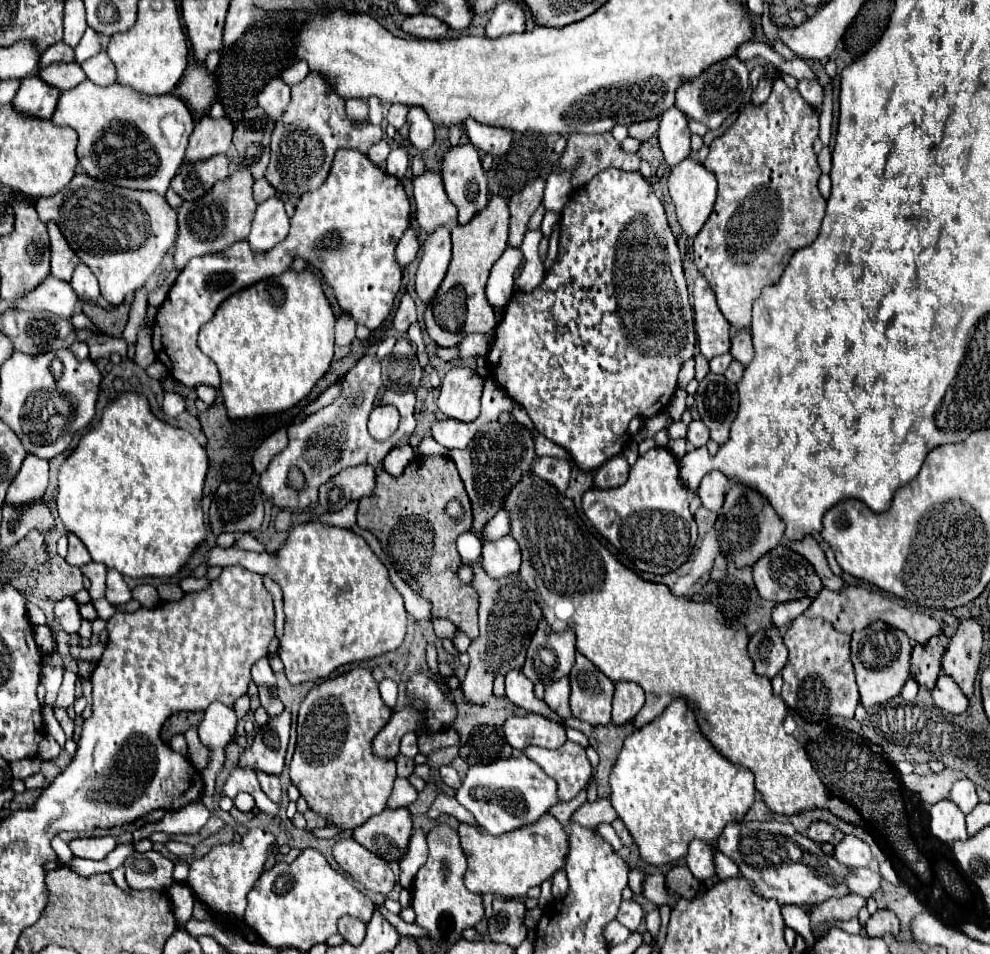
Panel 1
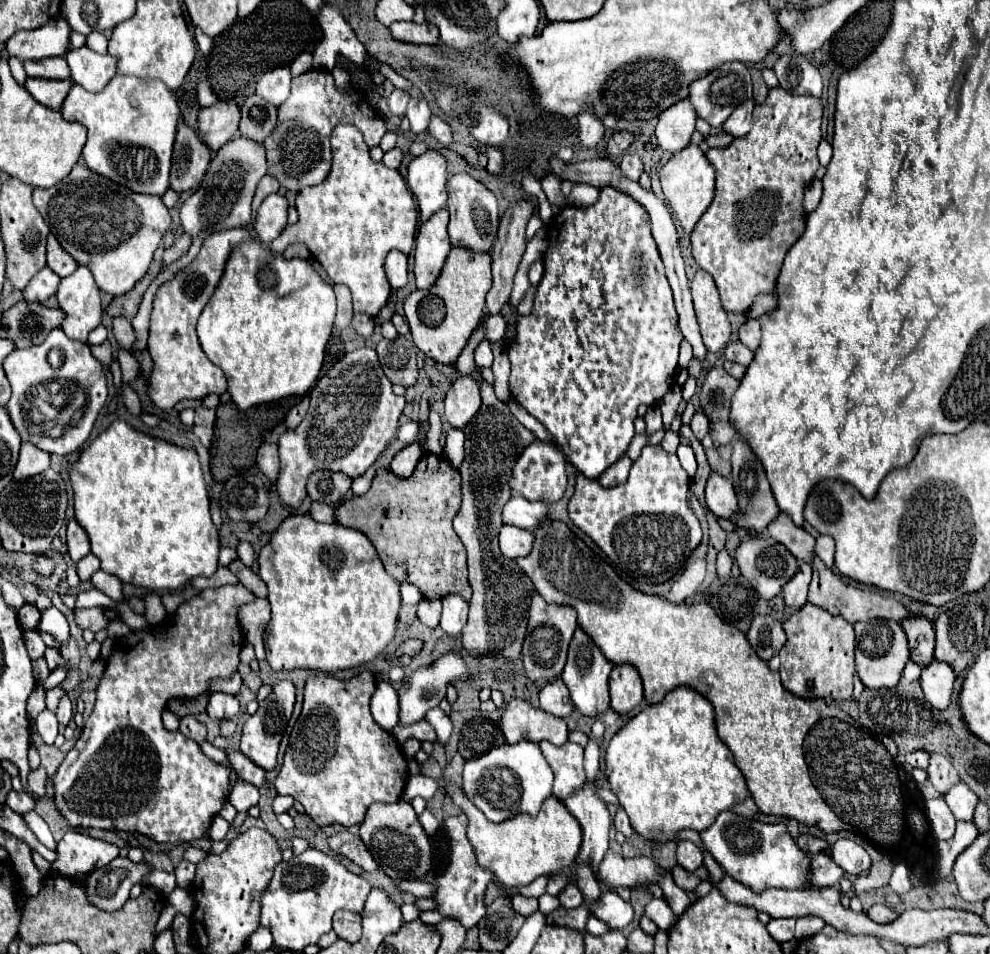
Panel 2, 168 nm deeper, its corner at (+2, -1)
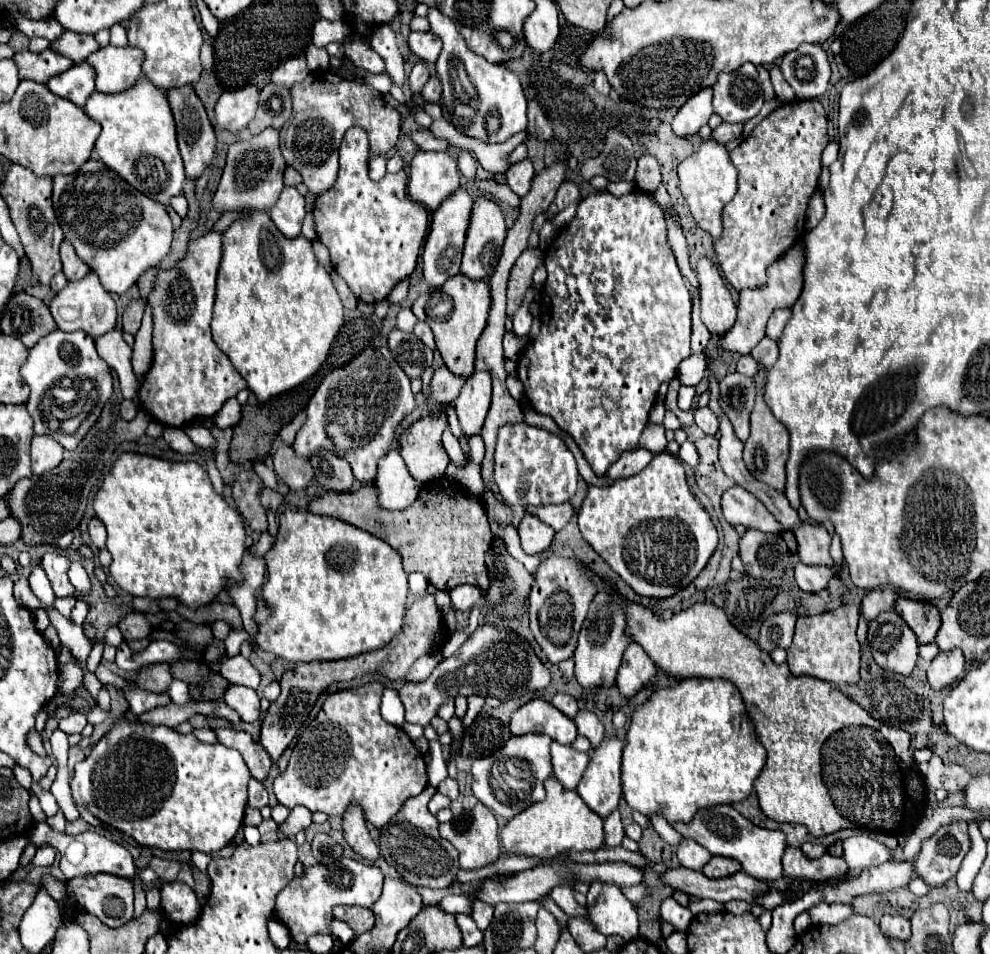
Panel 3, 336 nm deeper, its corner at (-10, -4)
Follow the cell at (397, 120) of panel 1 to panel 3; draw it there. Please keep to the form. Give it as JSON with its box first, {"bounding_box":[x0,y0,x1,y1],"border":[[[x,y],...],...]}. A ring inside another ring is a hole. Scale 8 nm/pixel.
{"bounding_box":[409,62,429,94],"border":[[[423,62],[415,64],[413,70],[411,70],[411,76],[409,76],[409,86],[411,86],[413,94],[419,94],[427,80],[429,80],[429,70],[425,68],[425,64]]]}

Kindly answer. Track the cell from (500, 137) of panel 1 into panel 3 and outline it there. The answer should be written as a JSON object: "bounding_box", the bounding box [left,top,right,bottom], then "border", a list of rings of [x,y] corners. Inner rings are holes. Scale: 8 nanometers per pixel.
{"bounding_box":[427,8,527,144],"border":[[[437,8],[429,10],[427,20],[431,22],[431,32],[435,32],[443,42],[443,50],[441,50],[439,60],[437,60],[437,74],[439,74],[441,84],[443,84],[443,106],[445,106],[447,114],[451,116],[451,124],[461,134],[483,140],[483,142],[491,142],[491,144],[493,142],[505,142],[513,134],[523,132],[527,128],[527,100],[525,100],[519,78],[511,70],[497,66],[497,64],[491,64],[483,56],[471,52],[467,48],[467,44],[463,42],[463,36],[457,32],[455,24],[451,22],[451,18],[441,14]]]}

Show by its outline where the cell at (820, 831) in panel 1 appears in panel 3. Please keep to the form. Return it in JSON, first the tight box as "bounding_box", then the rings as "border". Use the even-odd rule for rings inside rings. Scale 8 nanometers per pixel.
{"bounding_box":[801,842,825,858],"border":[[[805,842],[801,844],[801,850],[807,858],[821,858],[825,854],[825,848],[821,844],[815,844],[815,842]]]}

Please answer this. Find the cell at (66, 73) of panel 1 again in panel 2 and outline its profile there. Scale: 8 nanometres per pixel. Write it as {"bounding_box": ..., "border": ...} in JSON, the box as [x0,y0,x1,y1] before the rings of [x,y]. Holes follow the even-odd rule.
{"bounding_box":[25,57,71,79],"border":[[[47,57],[41,61],[25,63],[27,77],[43,77],[43,79],[71,79],[71,71],[67,67],[65,57]]]}

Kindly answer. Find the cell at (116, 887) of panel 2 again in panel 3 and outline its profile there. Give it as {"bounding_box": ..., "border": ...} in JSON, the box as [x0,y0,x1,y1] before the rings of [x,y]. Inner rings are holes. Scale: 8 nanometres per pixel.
{"bounding_box":[67,874,133,928],"border":[[[91,874],[73,878],[67,882],[67,894],[75,904],[79,902],[81,910],[97,916],[109,928],[119,928],[133,916],[133,882],[127,878],[119,878],[113,874]]]}

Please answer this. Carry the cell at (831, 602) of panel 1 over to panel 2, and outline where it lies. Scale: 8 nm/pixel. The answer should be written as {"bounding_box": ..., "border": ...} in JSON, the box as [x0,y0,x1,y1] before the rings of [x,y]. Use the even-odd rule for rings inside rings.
{"bounding_box":[809,557,913,623],"border":[[[815,557],[815,561],[813,561],[813,581],[809,585],[809,603],[827,609],[831,615],[841,615],[849,623],[869,621],[869,619],[877,619],[877,617],[891,619],[895,623],[903,623],[905,619],[913,617],[913,613],[893,597],[885,597],[871,589],[863,591],[863,589],[847,585],[839,575],[835,575],[829,567],[825,567],[825,563],[819,557]]]}

